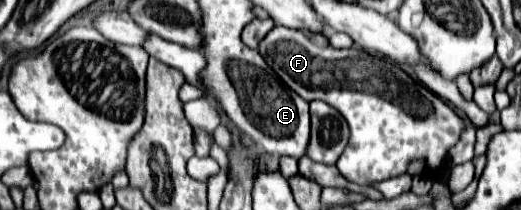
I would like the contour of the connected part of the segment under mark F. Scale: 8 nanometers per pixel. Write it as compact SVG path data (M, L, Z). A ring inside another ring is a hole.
M275 25L259 43L259 53L267 61L267 65L281 77L281 81L289 85L297 95L301 95L305 101L313 101L313 99L325 101L347 119L351 137L349 137L349 143L343 155L337 161L337 169L351 183L369 185L373 181L385 181L385 179L399 177L407 171L407 165L411 159L423 159L425 167L435 173L445 167L445 157L449 153L449 147L459 141L459 135L463 131L463 119L457 117L453 109L449 109L425 85L415 83L397 65L391 65L391 63L379 65L377 61L385 61L385 59L377 59L365 53L363 49L357 49L357 47L335 49L331 47L329 39L323 33L313 33L307 29L287 29L287 27ZM341 61L367 61L367 69L343 71Z

